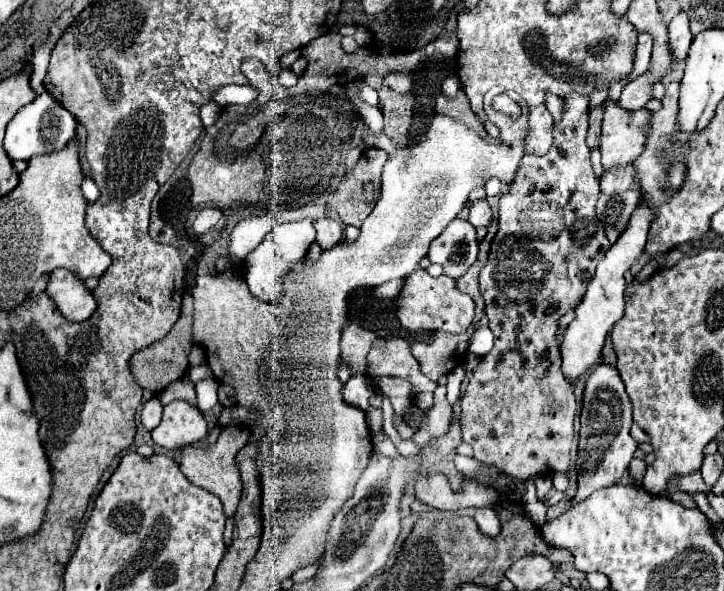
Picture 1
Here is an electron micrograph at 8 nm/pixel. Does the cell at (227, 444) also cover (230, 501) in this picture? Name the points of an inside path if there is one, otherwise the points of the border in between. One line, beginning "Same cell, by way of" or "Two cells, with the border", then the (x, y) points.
Same cell, by way of (215, 461), (229, 500)

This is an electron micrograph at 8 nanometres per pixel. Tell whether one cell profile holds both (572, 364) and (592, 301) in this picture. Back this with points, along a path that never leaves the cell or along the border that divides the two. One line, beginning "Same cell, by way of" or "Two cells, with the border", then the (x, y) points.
Same cell, by way of (576, 349)

